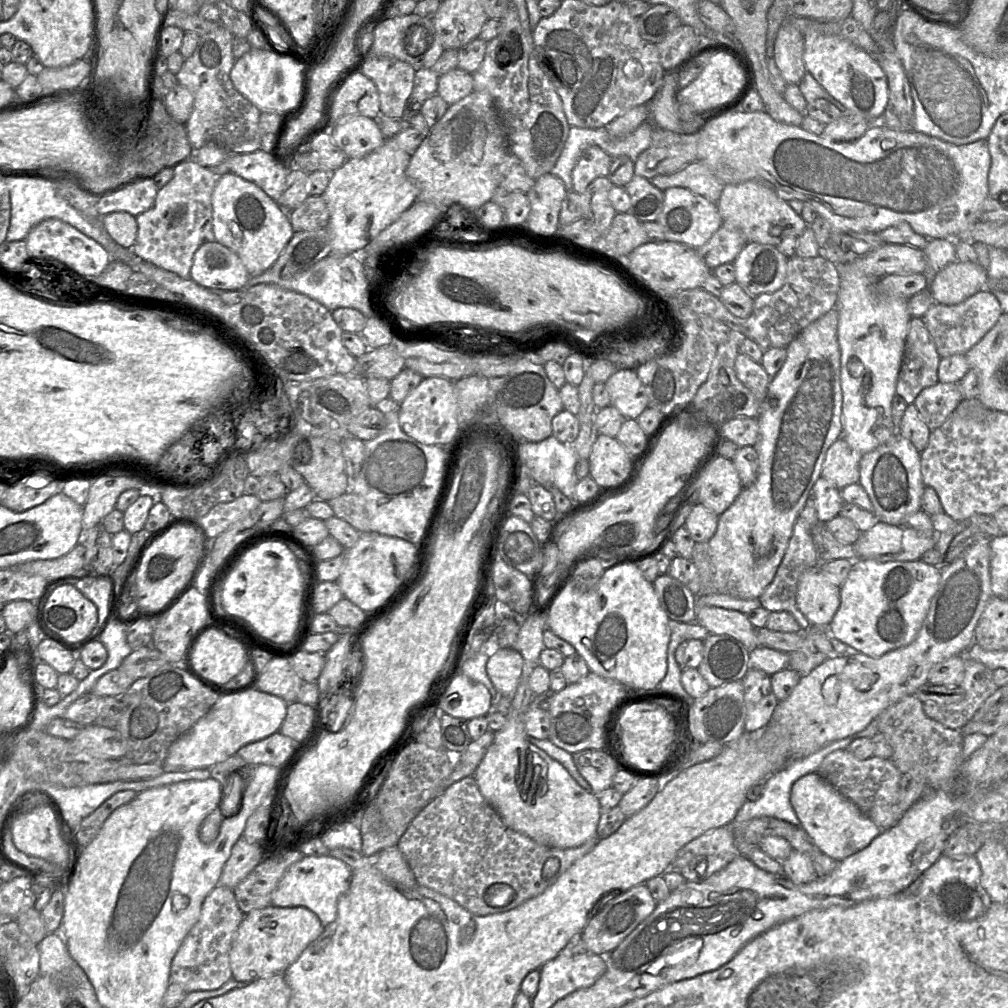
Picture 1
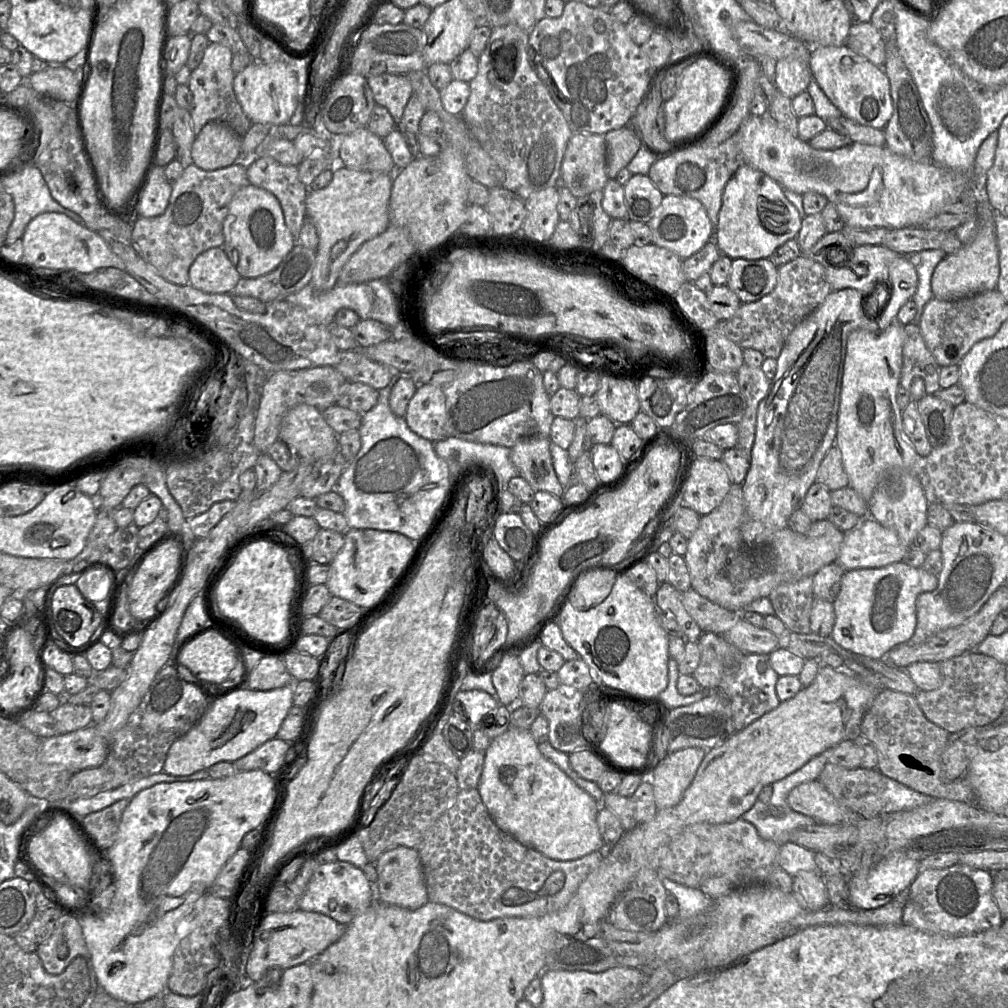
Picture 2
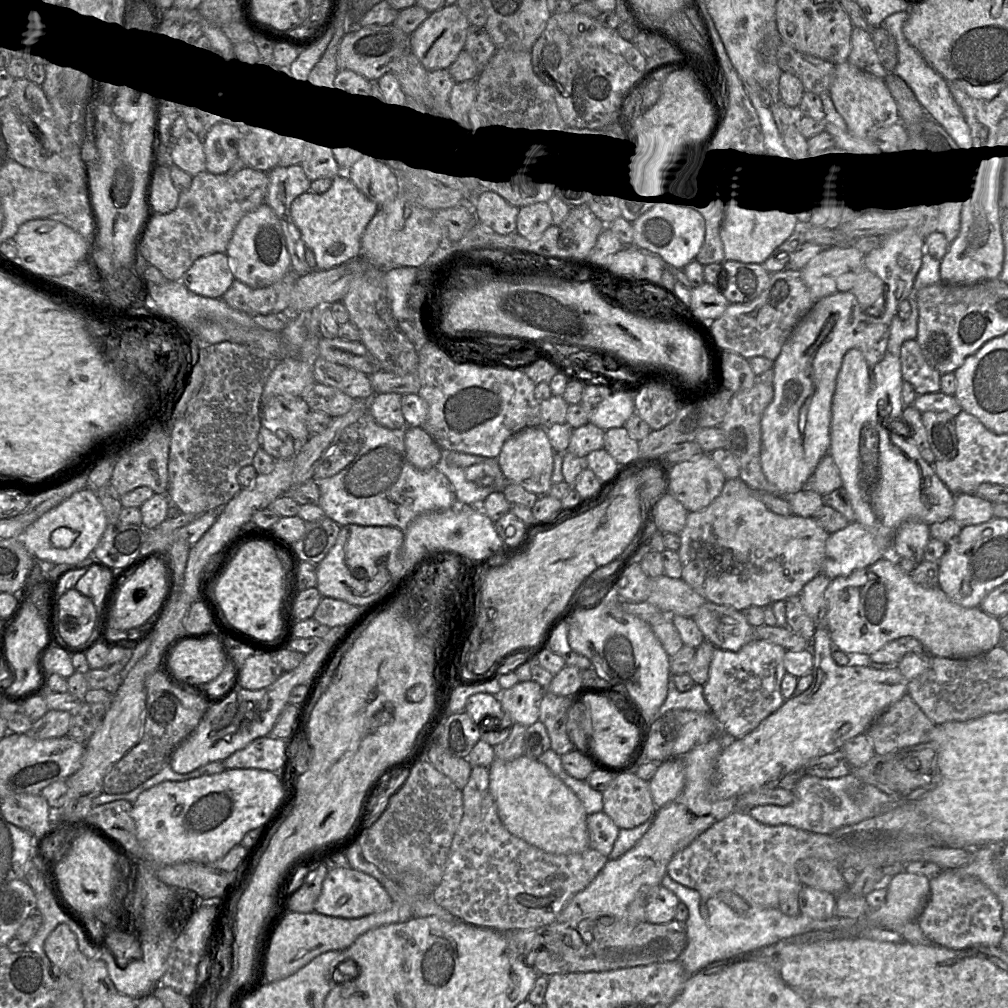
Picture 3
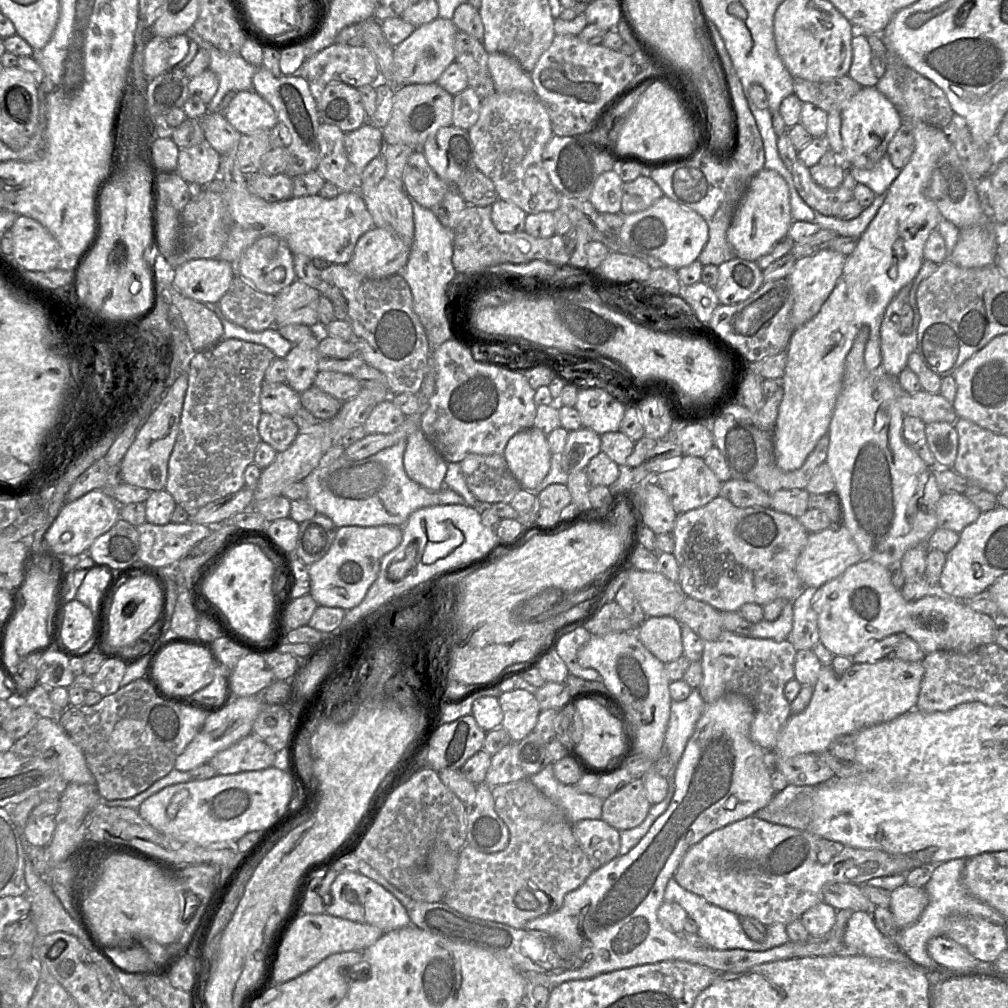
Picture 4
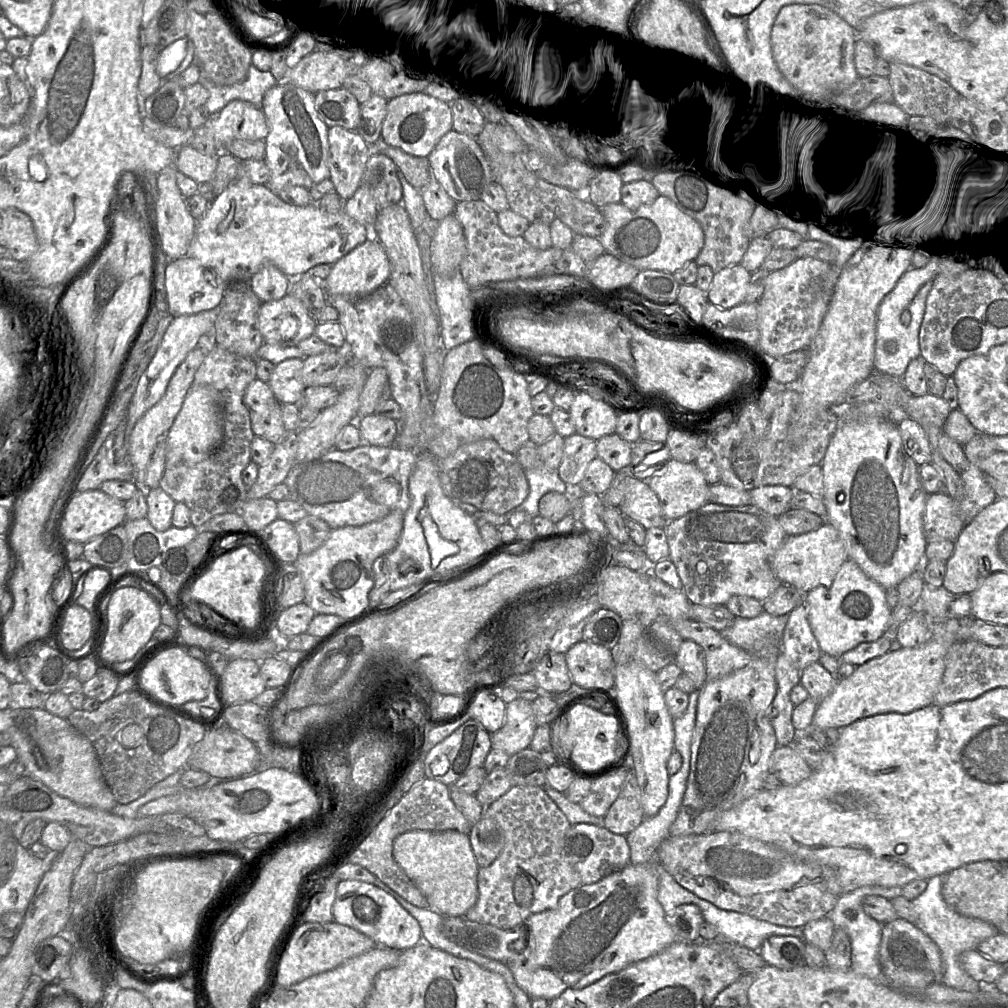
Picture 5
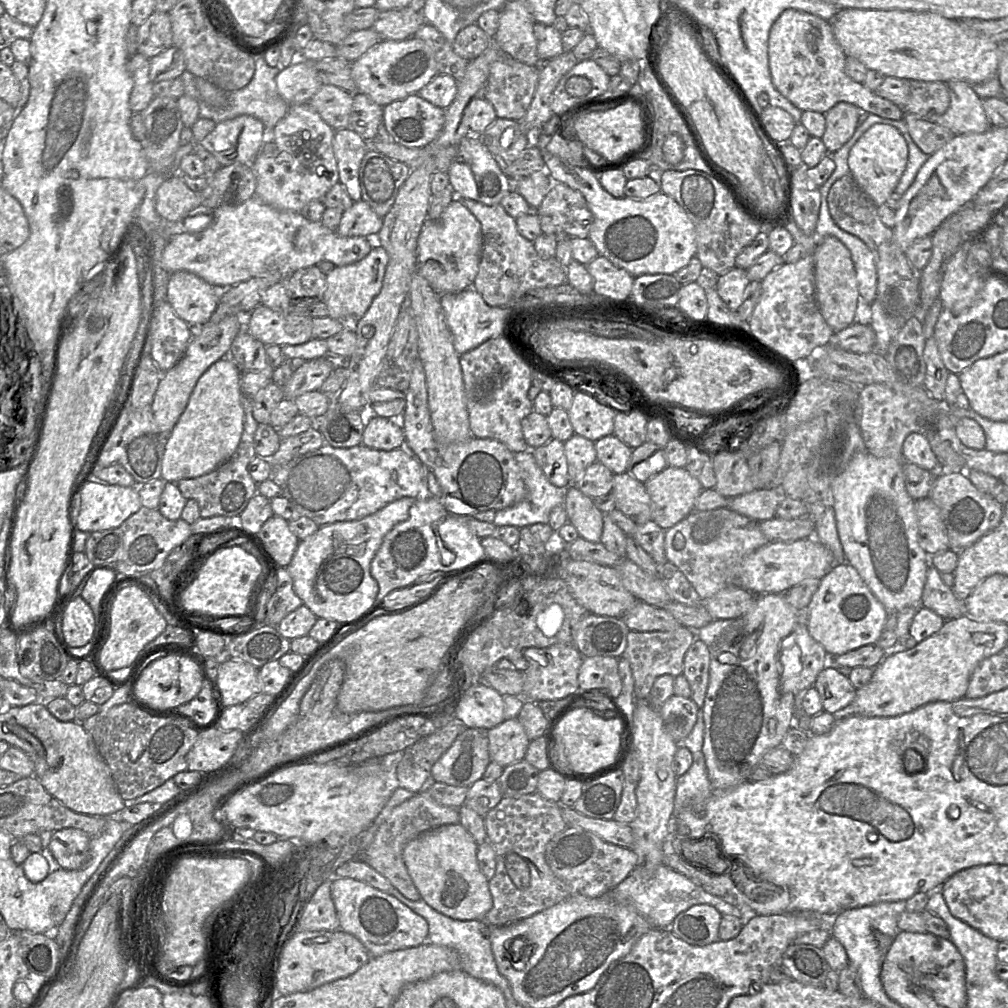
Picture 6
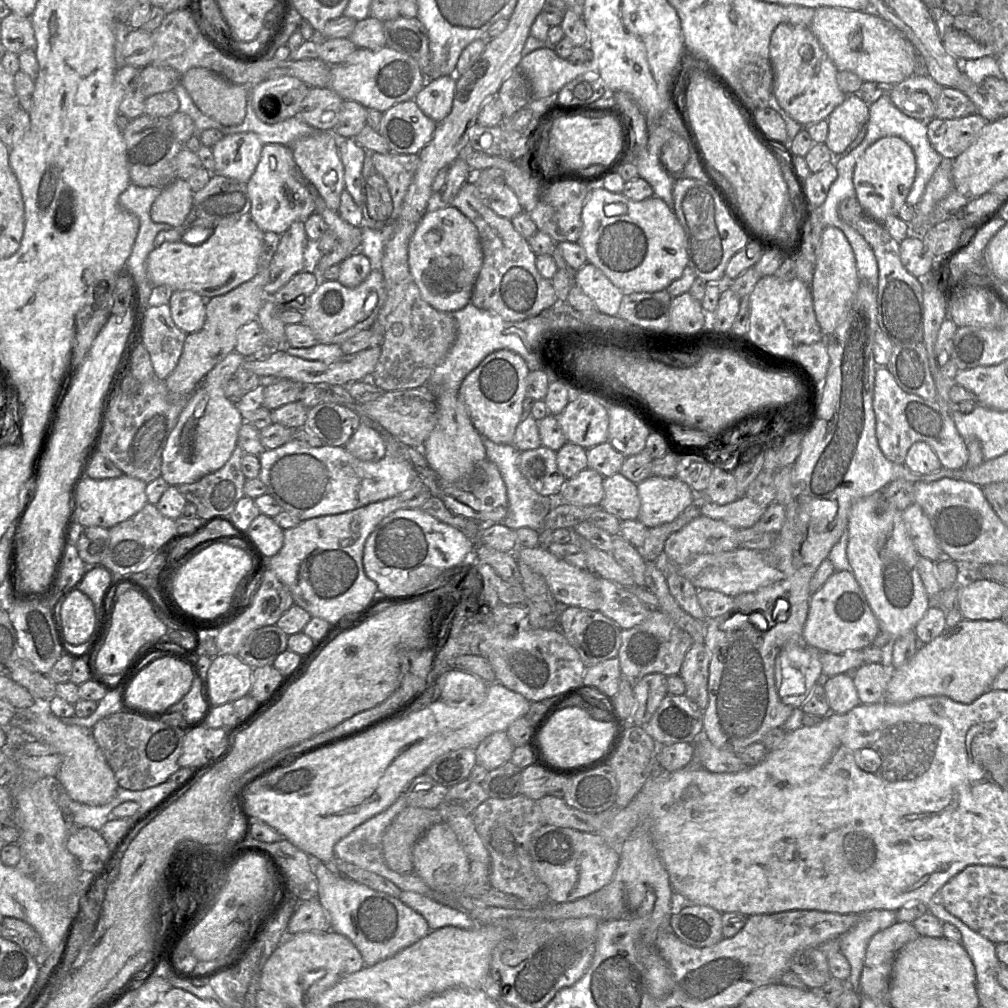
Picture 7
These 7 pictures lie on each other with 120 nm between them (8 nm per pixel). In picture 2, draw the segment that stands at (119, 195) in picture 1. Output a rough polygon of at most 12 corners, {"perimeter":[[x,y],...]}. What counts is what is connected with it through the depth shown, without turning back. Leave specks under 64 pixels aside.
{"perimeter":[[156,166],[139,205],[143,218],[162,215],[172,184]]}

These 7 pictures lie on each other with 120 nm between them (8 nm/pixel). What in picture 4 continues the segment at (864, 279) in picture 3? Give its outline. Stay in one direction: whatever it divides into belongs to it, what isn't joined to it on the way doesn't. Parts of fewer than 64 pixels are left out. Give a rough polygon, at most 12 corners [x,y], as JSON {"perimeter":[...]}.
{"perimeter":[[828,248],[796,260],[787,277],[792,330],[819,312],[846,257]]}

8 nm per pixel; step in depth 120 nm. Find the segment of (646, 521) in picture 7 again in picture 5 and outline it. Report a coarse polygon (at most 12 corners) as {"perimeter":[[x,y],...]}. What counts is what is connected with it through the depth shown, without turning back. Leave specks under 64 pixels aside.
{"perimeter":[[671,458],[648,480],[668,521],[709,501],[695,463]]}

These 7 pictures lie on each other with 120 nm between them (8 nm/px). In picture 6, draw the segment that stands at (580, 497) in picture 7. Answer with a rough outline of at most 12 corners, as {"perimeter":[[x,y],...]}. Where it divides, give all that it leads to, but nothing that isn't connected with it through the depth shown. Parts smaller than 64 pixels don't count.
{"perimeter":[[596,461],[570,486],[590,498],[612,492],[614,474]]}

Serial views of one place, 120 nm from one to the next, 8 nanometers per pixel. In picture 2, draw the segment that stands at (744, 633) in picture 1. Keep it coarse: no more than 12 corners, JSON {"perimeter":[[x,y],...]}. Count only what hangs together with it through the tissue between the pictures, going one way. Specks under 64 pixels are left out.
{"perimeter":[[693,589],[682,603],[703,633],[724,635],[742,612]]}

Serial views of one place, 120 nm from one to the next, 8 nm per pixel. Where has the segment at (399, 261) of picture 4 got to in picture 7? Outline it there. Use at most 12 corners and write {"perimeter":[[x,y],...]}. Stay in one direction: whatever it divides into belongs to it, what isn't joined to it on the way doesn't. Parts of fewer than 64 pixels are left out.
{"perimeter":[[373,269],[355,288],[320,280],[302,323],[341,345],[372,327],[387,297]]}

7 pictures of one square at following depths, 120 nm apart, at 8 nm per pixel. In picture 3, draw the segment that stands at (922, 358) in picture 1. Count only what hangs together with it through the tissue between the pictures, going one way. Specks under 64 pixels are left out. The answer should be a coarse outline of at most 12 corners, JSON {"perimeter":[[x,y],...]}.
{"perimeter":[[916,339],[903,342],[902,379],[917,395],[940,390],[942,374]]}

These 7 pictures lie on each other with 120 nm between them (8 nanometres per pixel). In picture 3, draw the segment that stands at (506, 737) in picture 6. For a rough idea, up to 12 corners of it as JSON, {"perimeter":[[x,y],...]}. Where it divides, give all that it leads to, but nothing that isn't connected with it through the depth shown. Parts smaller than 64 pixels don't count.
{"perimeter":[[518,682],[498,696],[513,723],[539,720],[545,689]]}

